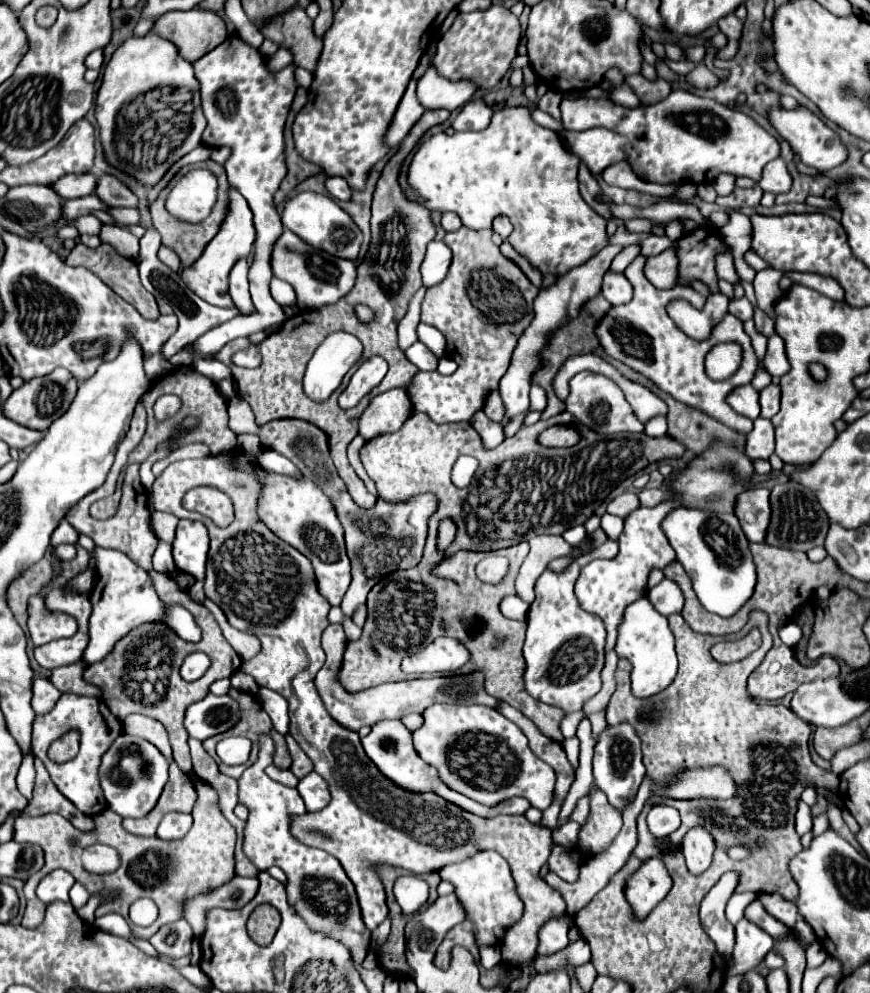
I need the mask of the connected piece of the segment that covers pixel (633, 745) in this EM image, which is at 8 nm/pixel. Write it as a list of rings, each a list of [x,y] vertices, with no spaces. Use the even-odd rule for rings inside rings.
[[[621,723],[617,727],[607,727],[595,745],[595,757],[593,757],[593,777],[595,785],[607,795],[609,803],[623,811],[637,795],[639,785],[645,777],[645,767],[641,763],[641,741],[631,725]]]

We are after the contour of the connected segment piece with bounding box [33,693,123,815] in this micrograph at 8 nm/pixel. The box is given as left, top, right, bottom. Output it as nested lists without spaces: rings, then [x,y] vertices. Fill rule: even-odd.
[[[63,693],[61,699],[57,701],[57,705],[45,713],[45,715],[37,715],[33,721],[33,753],[35,757],[39,757],[53,783],[59,787],[59,791],[71,801],[75,803],[75,807],[79,807],[79,811],[83,811],[85,815],[97,815],[101,811],[107,809],[103,791],[99,787],[99,777],[97,777],[97,767],[101,763],[101,755],[109,749],[109,745],[115,741],[117,735],[121,735],[123,727],[121,721],[109,711],[109,707],[97,699],[97,697],[81,697],[81,695],[73,695],[73,693]],[[69,729],[79,729],[81,731],[81,747],[75,759],[57,765],[53,761],[49,761],[47,757],[47,749],[51,745],[51,741],[59,739],[65,731]]]

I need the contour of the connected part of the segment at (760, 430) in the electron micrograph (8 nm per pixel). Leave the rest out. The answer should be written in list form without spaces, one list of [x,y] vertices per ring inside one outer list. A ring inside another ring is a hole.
[[[755,419],[753,421],[753,431],[747,435],[747,445],[745,445],[745,453],[747,457],[753,459],[769,459],[769,455],[775,449],[775,429],[771,427],[769,419]]]

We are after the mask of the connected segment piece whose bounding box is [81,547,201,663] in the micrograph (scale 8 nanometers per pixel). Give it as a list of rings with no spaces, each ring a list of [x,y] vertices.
[[[95,547],[93,551],[95,551],[95,569],[101,579],[97,581],[97,587],[91,593],[93,611],[89,617],[89,645],[87,651],[83,653],[81,659],[83,663],[101,661],[123,635],[127,635],[133,627],[145,621],[165,621],[185,641],[201,639],[201,629],[195,625],[191,613],[185,607],[181,605],[165,607],[159,601],[151,577],[147,575],[145,569],[137,567],[127,555],[119,551],[101,549],[101,547]]]

